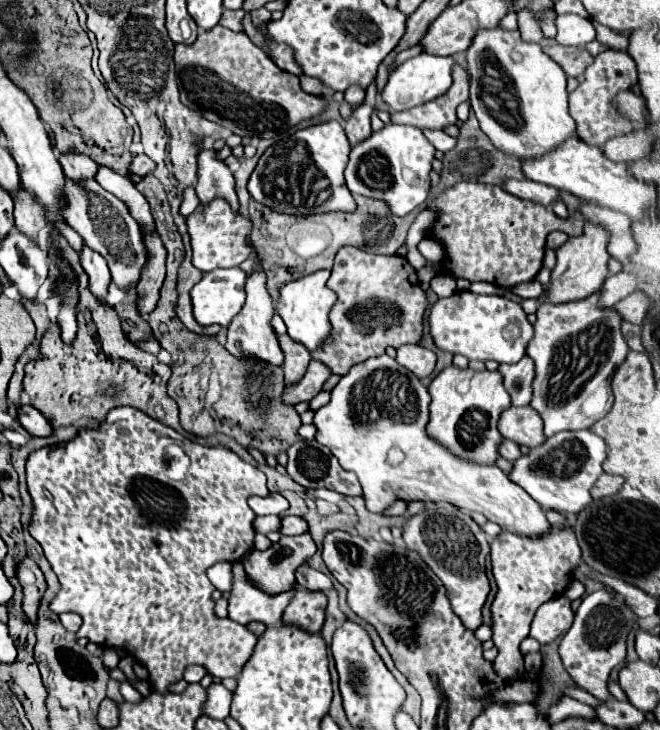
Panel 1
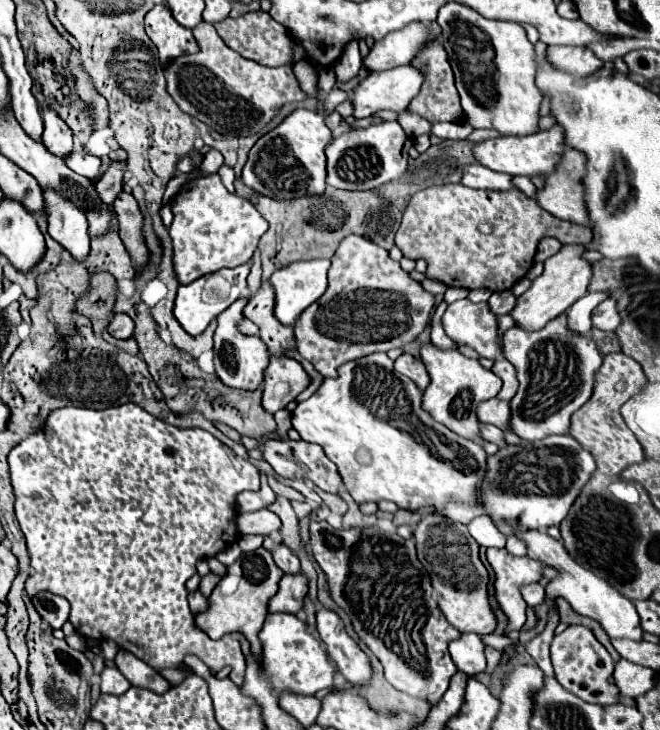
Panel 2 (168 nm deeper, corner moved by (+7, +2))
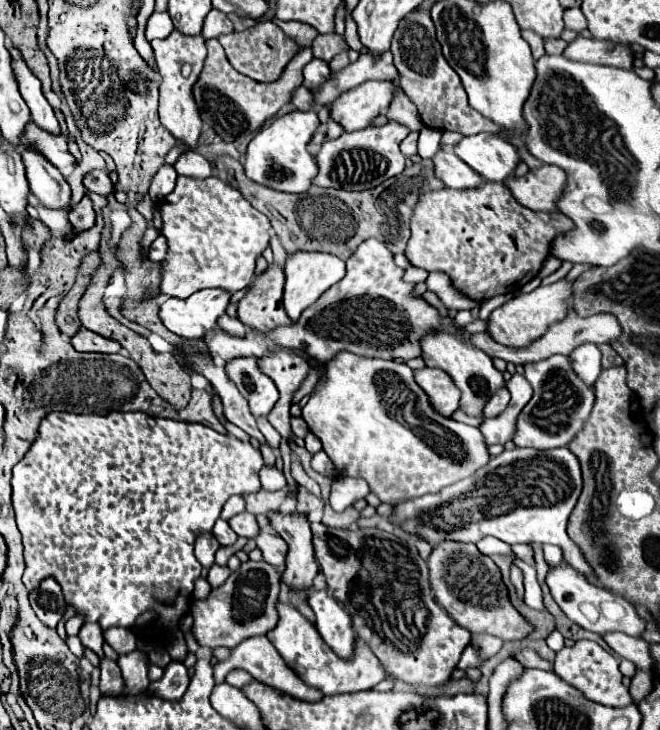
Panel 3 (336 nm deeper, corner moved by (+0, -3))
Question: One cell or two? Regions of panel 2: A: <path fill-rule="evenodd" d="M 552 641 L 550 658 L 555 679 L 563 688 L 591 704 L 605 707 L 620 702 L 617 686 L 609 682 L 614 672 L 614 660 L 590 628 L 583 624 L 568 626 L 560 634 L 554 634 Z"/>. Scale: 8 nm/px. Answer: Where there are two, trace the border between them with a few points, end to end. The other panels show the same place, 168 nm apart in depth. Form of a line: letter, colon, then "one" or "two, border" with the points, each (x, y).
A: one

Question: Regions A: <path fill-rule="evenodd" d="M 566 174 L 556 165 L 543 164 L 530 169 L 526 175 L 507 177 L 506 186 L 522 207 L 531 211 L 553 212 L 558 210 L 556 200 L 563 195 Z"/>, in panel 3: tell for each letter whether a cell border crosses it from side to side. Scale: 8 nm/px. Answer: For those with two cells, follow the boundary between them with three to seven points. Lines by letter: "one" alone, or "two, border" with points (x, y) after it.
A: one

